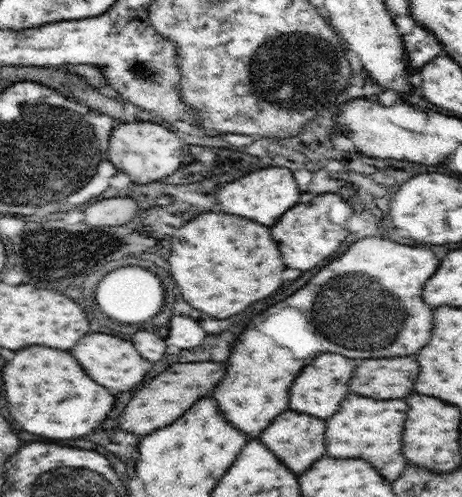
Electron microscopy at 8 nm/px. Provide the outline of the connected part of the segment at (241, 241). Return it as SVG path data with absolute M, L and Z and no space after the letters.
M223 212L201 214L191 222L187 222L181 230L177 230L177 234L173 234L171 246L173 246L171 258L169 258L171 276L181 288L181 296L193 308L203 310L213 318L235 316L255 300L261 300L273 294L283 284L281 276L285 272L285 264L283 264L279 246L271 236L271 230L257 222L249 222L249 218L233 218L231 214L223 214Z

